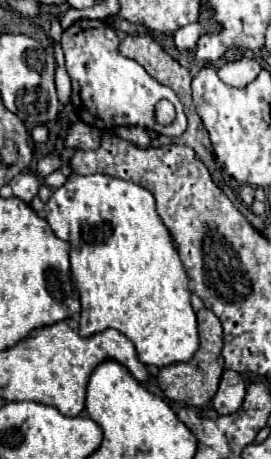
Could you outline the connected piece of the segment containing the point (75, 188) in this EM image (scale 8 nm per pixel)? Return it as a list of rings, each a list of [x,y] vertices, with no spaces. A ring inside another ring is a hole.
[[[72,173],[66,183],[50,195],[44,207],[46,221],[52,231],[70,243],[72,275],[80,293],[80,335],[90,337],[108,327],[124,333],[136,347],[138,359],[144,365],[166,367],[188,361],[198,349],[196,312],[190,305],[188,277],[180,263],[178,251],[168,229],[156,213],[154,195],[130,181],[108,175],[78,175]]]

